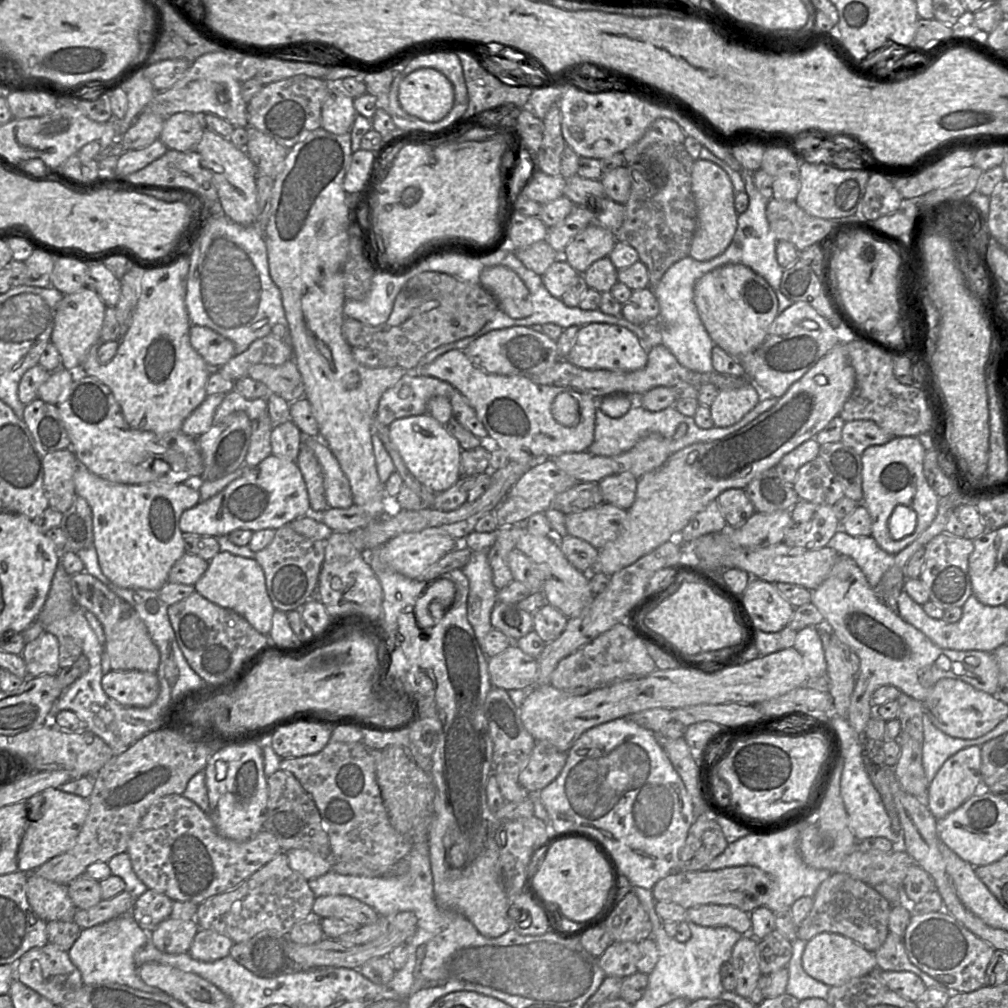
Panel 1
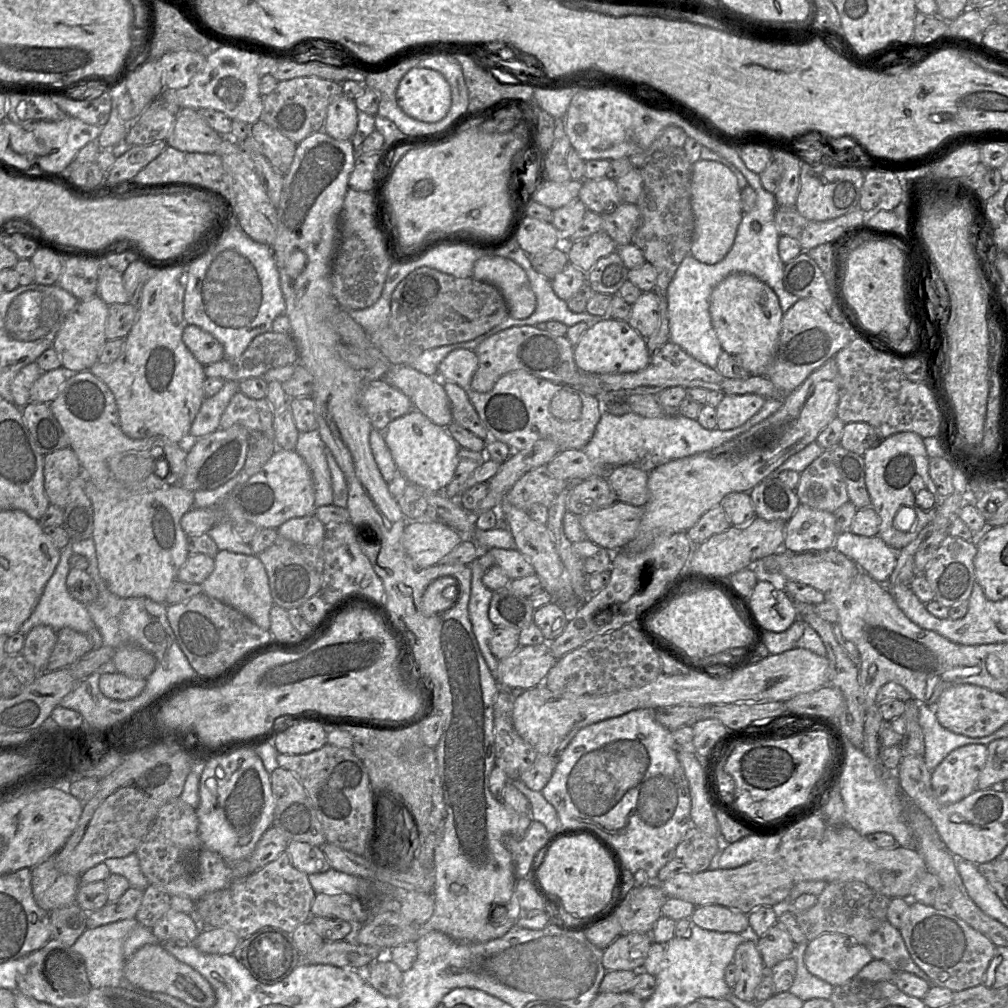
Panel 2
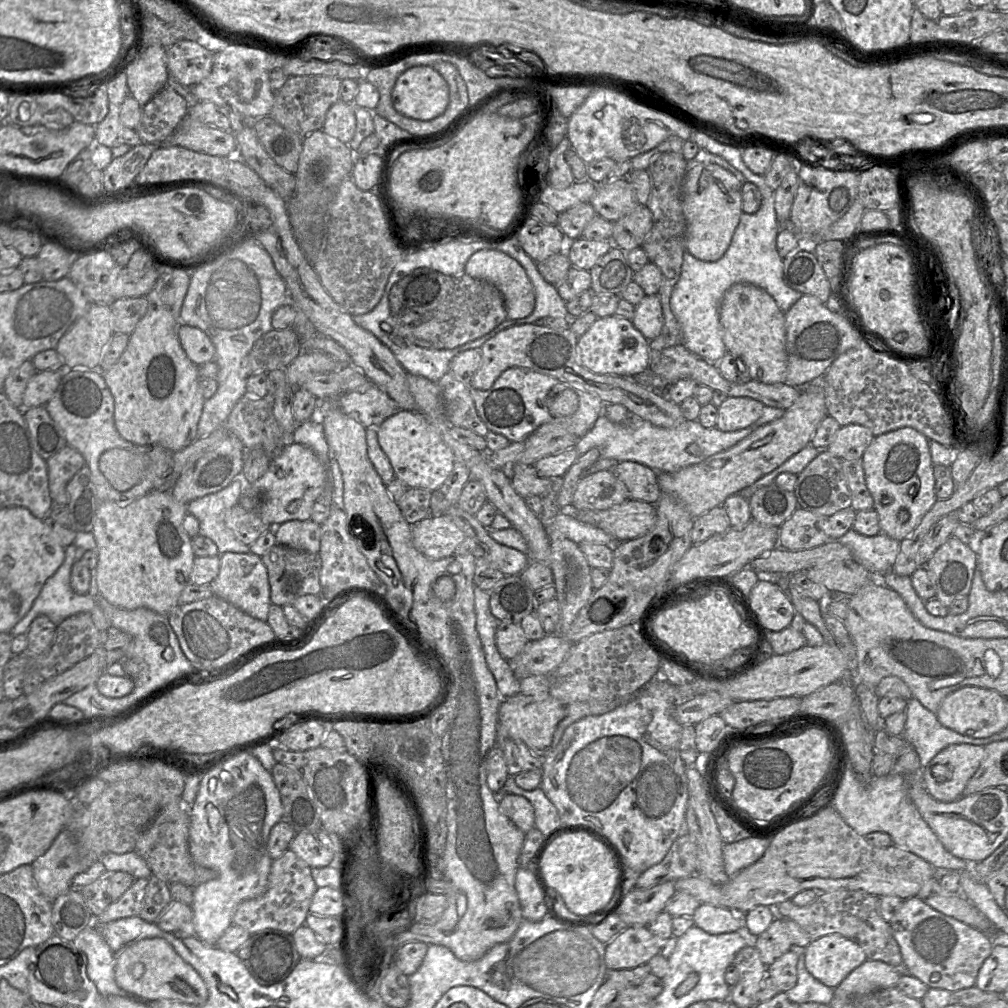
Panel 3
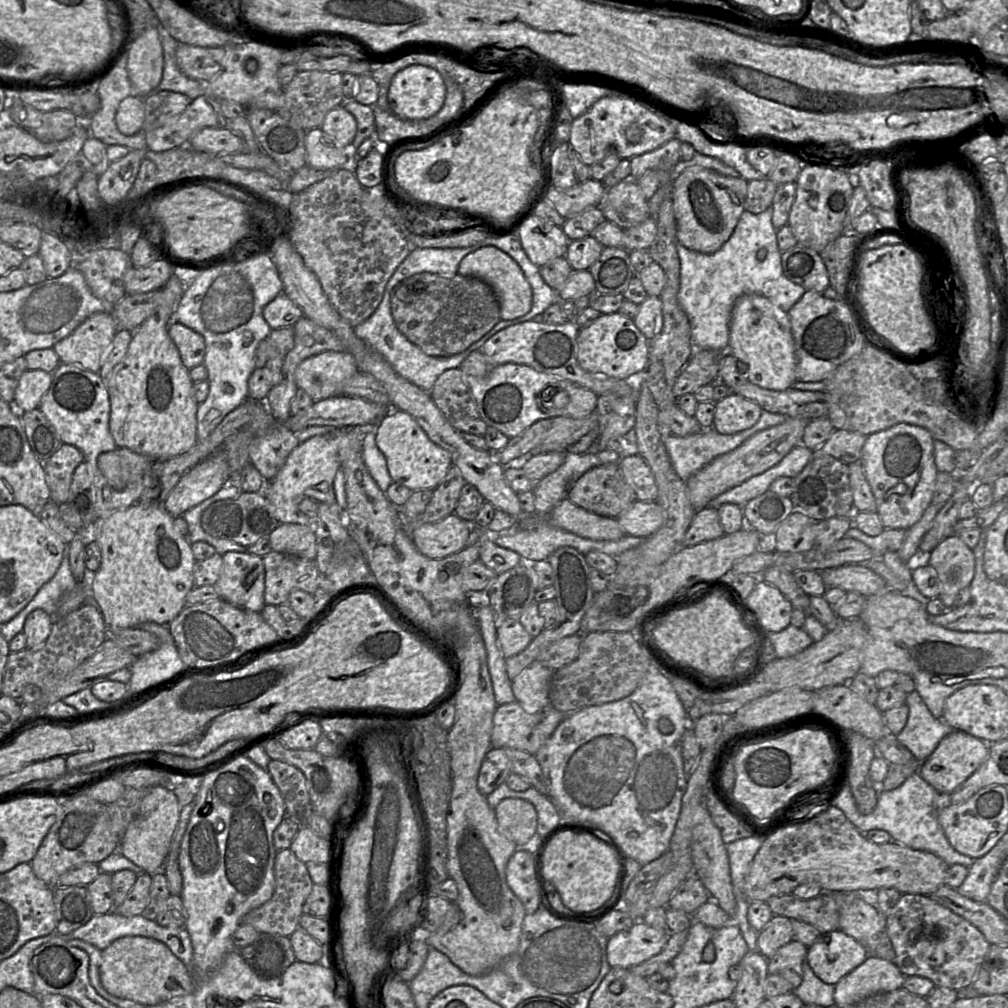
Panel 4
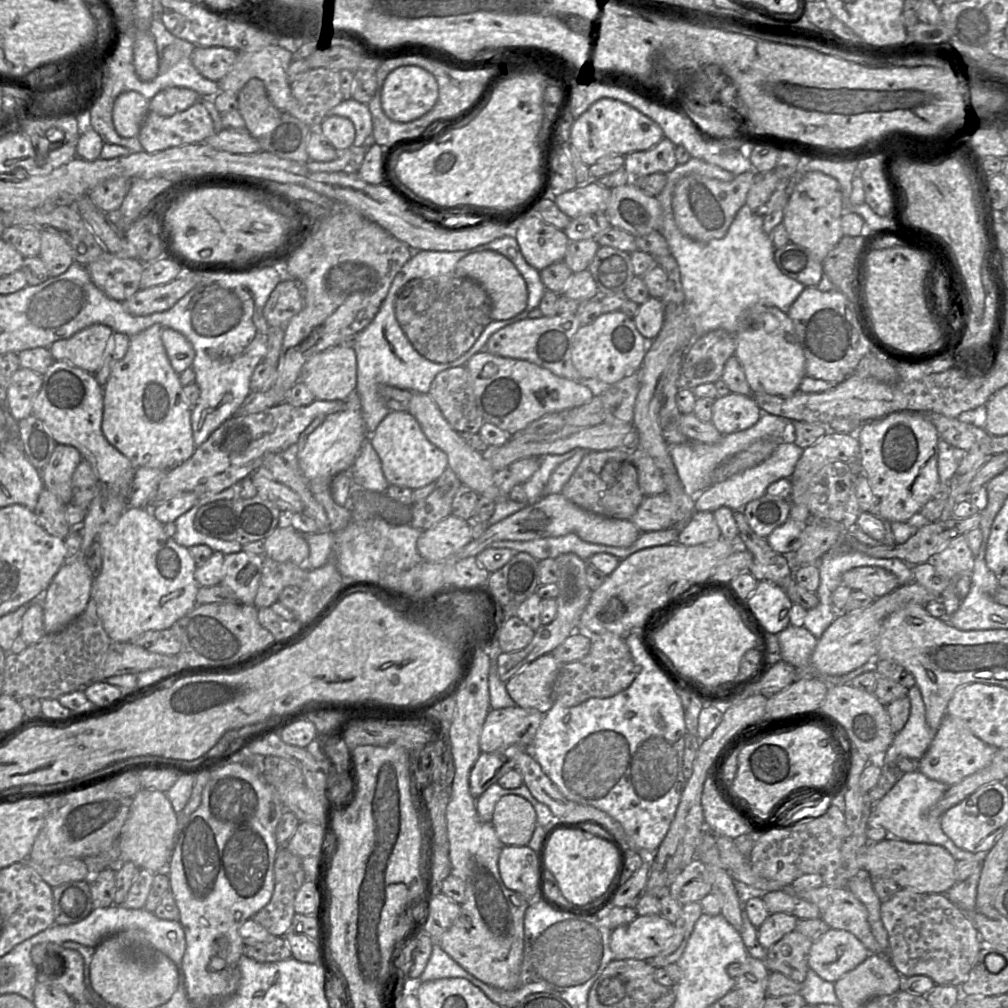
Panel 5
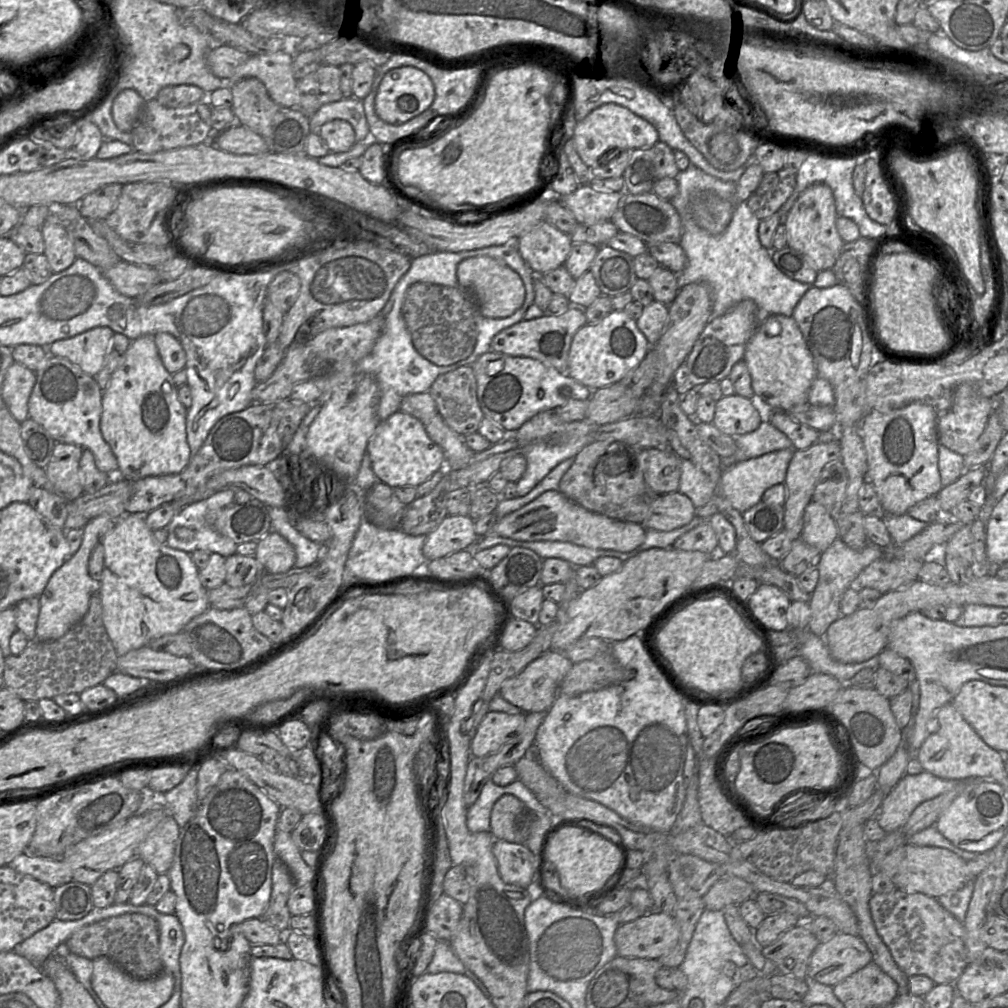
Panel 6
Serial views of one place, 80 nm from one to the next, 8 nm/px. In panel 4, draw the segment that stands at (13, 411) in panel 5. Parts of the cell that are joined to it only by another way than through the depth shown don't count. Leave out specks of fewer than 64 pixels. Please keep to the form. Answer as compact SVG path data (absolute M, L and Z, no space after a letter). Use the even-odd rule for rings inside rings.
M26 370L20 377L13 403L22 412L39 407L43 395L52 382L52 373L43 370Z

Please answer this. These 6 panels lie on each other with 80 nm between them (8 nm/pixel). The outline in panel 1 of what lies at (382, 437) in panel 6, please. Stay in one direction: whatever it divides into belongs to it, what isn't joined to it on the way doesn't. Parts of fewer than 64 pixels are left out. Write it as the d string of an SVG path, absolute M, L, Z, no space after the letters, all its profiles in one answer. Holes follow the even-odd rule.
M429 413L396 419L388 428L390 440L407 468L425 486L439 493L451 488L459 480L462 448L445 425Z

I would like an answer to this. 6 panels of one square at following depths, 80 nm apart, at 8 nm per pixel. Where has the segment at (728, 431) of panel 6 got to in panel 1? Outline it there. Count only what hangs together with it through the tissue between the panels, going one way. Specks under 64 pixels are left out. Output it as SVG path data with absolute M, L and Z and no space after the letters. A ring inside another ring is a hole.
M750 382L738 389L720 390L710 406L716 427L729 427L738 423L756 405L771 395Z

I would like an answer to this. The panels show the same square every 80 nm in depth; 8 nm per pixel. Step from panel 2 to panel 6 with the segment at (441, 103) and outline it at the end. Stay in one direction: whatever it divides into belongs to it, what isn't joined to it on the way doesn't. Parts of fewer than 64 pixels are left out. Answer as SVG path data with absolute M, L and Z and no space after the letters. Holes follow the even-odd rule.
M412 66L394 68L388 71L380 82L374 101L375 112L388 124L403 124L428 109L434 95L433 82L423 71Z

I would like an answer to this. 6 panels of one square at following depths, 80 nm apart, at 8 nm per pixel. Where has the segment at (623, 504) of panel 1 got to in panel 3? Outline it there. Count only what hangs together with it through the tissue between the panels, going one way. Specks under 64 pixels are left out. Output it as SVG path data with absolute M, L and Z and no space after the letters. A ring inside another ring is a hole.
M621 461L614 466L613 472L626 486L629 499L653 505L658 502L661 490L655 470L637 462Z

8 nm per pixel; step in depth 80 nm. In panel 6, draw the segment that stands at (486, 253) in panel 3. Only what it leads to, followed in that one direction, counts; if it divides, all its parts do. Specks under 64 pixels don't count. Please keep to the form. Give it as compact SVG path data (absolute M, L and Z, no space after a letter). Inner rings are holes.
M488 256L464 259L457 266L456 276L458 286L469 292L485 318L507 318L523 305L525 287L522 279L502 260Z

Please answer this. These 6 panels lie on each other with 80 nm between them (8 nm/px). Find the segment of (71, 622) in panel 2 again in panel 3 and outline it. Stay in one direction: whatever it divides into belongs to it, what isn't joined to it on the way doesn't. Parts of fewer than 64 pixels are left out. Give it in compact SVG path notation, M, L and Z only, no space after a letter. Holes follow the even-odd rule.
M71 544L64 548L63 563L60 565L57 571L45 582L31 609L24 616L24 618L20 620L10 631L12 637L15 637L19 634L26 634L32 621L40 615L47 616L57 626L68 617L81 612L86 612L91 615L91 618L99 631L107 630L110 627L103 611L90 594L87 593L81 595L75 593L72 590L70 586L70 573L71 567L75 561L76 547Z

